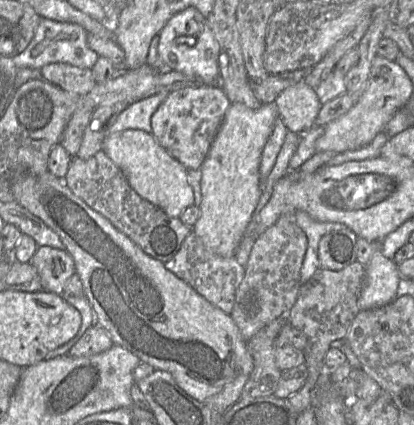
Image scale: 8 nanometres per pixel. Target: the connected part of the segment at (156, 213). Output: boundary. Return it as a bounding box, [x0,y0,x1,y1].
[63,150,192,264]

